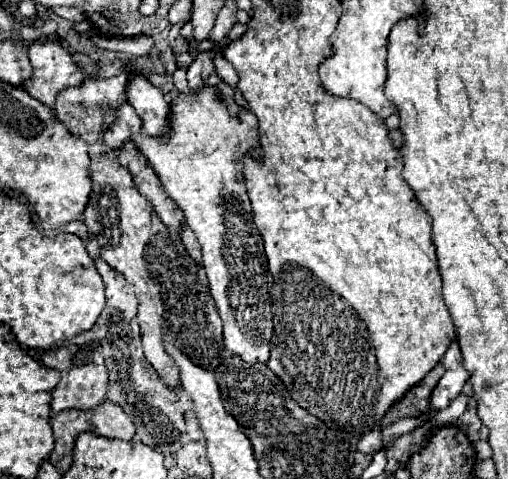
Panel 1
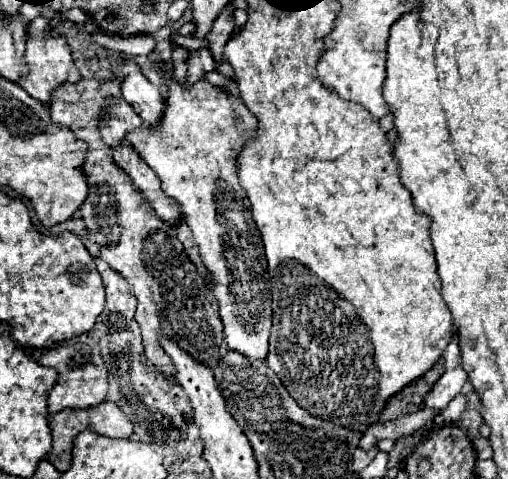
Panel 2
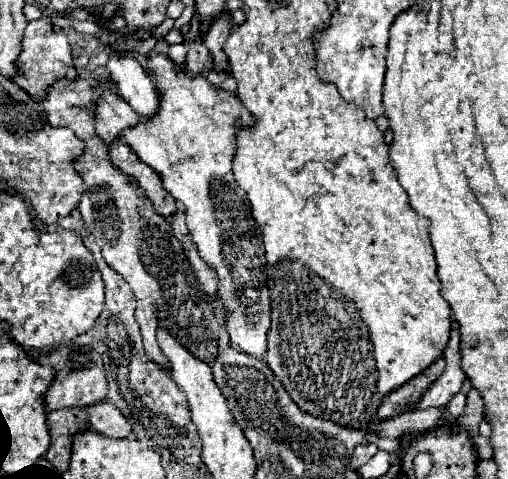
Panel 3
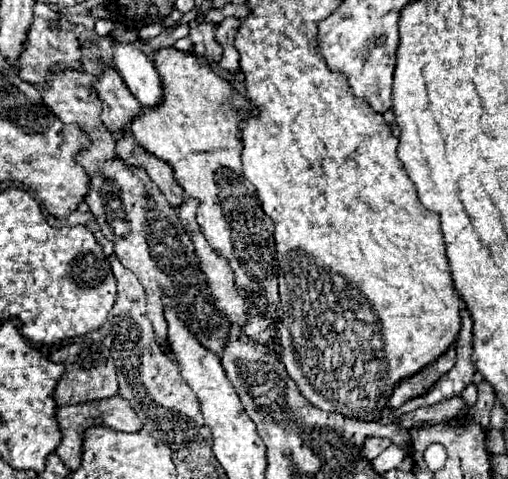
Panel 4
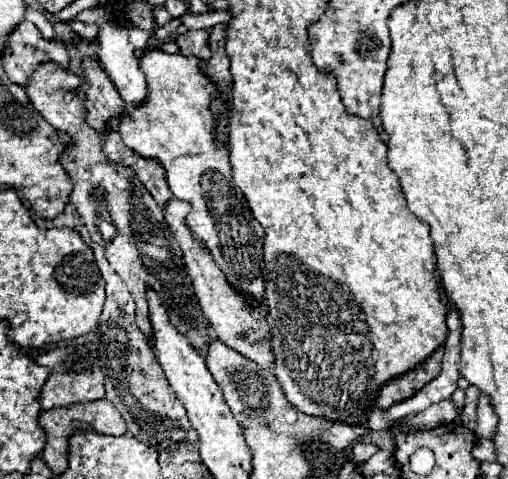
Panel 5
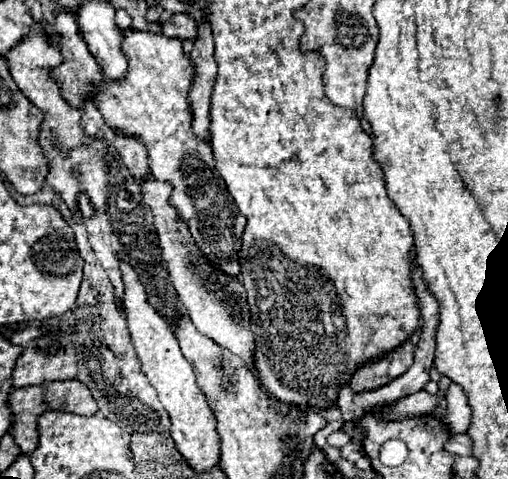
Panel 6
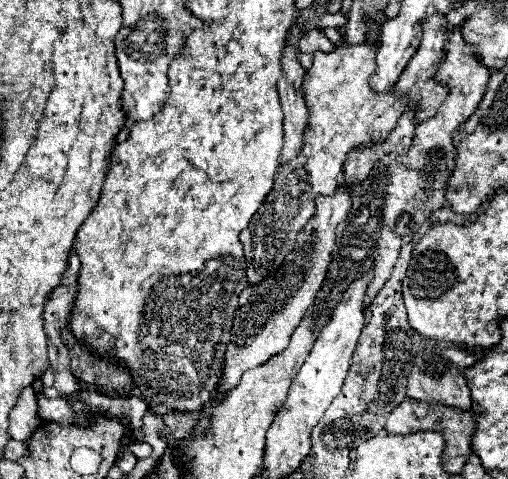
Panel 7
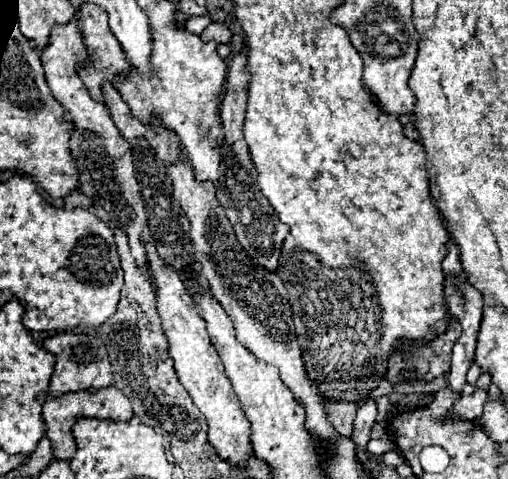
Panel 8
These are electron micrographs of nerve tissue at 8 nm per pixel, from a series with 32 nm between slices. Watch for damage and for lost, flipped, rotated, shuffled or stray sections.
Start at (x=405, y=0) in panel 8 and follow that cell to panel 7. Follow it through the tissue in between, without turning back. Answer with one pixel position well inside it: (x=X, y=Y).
(x=154, y=29)

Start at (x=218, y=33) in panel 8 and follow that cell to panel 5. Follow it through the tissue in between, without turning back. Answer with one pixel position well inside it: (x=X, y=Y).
(x=194, y=43)

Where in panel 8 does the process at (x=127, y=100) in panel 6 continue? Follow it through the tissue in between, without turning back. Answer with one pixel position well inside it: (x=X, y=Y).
(x=189, y=76)

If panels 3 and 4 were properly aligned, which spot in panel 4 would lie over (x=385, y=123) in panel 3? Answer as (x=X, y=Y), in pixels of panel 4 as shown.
(x=395, y=117)

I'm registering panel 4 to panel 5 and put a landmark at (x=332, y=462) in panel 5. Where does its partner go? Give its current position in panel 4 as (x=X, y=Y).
(x=345, y=456)

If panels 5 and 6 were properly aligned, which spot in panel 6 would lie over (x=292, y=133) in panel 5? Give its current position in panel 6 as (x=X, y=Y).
(x=275, y=120)

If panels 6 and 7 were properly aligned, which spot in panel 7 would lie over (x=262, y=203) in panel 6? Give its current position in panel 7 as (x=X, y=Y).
(x=225, y=216)

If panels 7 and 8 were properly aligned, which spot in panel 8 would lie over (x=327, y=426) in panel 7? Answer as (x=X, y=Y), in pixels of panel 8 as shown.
(x=193, y=416)

